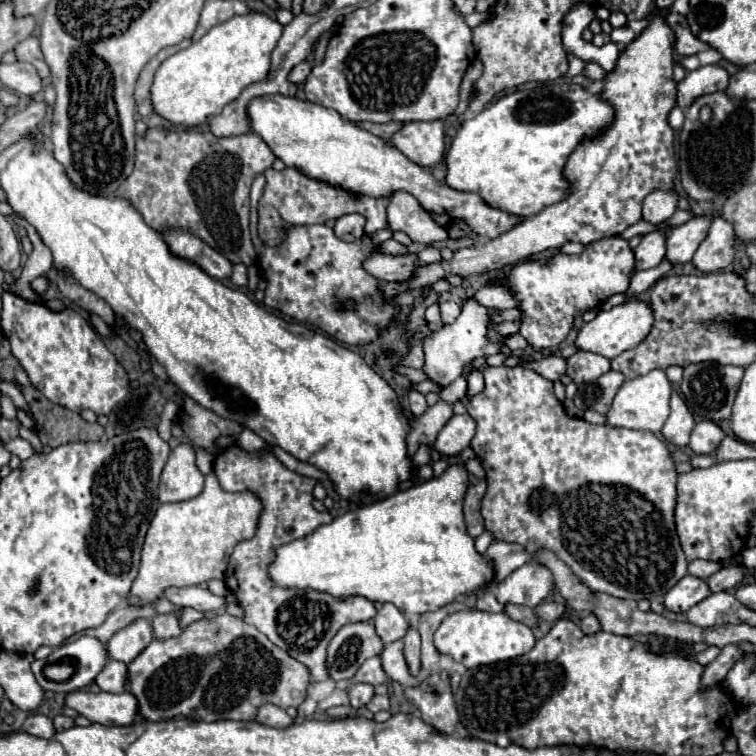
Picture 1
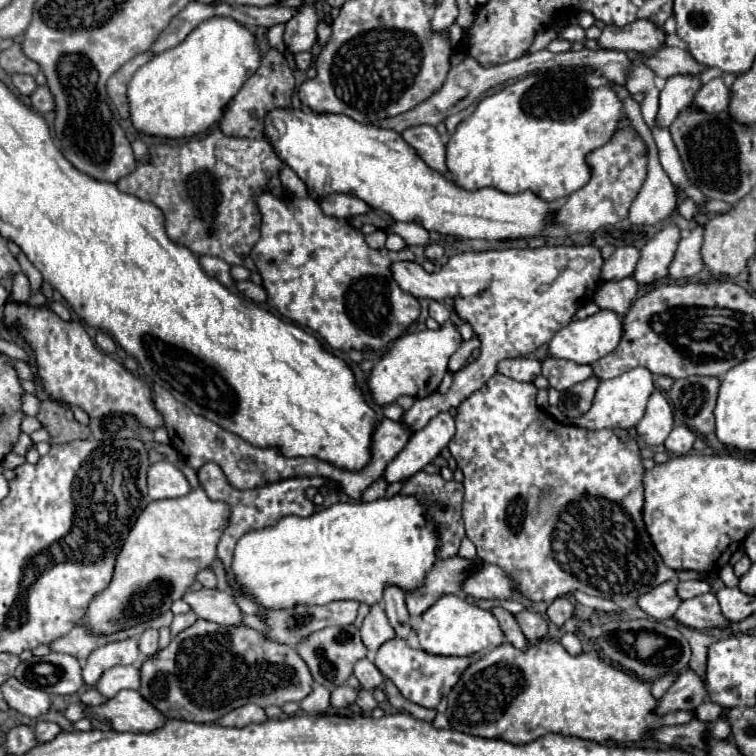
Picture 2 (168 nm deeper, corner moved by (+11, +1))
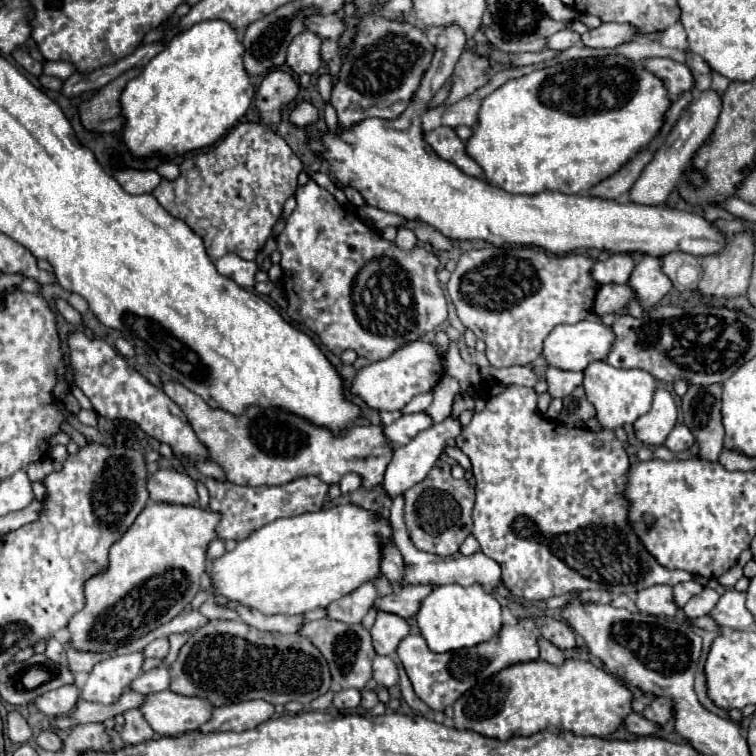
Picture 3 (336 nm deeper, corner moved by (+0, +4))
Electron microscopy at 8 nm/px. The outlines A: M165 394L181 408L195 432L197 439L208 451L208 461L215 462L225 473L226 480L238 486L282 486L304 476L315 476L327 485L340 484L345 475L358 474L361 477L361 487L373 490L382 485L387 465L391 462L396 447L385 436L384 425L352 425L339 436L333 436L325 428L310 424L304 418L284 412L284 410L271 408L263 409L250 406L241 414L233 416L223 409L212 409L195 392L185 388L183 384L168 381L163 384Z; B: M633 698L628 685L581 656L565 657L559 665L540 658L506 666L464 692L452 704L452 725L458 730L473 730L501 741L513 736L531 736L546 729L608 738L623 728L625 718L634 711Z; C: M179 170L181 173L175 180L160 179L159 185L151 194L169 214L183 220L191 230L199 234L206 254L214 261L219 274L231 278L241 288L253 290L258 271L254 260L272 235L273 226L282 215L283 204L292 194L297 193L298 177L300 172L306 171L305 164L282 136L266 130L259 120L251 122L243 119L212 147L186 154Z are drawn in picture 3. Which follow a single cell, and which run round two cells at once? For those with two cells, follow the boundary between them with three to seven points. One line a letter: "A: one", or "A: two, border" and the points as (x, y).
A: one
B: one
C: two, border (213, 260), (224, 253), (231, 252), (244, 259), (253, 261)

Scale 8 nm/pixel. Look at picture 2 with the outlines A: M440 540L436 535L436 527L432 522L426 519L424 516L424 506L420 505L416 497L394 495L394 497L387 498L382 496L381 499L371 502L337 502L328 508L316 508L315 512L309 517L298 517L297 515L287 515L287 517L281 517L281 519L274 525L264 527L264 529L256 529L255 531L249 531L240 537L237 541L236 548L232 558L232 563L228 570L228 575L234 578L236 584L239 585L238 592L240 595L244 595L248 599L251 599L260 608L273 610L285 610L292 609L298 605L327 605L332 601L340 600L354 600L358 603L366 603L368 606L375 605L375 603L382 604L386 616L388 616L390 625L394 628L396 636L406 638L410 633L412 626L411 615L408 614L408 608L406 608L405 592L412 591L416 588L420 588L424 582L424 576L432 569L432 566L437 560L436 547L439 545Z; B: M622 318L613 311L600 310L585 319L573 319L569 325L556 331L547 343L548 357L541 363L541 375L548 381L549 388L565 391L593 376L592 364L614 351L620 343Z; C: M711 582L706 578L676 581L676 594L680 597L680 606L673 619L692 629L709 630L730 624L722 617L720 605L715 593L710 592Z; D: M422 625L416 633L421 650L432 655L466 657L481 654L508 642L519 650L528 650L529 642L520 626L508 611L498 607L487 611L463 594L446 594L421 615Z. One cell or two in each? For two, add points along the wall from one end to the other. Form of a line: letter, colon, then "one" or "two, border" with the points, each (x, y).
A: two, border (404, 592), (395, 584), (389, 584), (383, 590), (381, 603)
B: two, border (548, 356), (565, 358), (579, 364), (591, 365)
C: two, border (709, 592), (704, 592), (681, 601)
D: two, border (491, 610), (499, 626), (505, 641)

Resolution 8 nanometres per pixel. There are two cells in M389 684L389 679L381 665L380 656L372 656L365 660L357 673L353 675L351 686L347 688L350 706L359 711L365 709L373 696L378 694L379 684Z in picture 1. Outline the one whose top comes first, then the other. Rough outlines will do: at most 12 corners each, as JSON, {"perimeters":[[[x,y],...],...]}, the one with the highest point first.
{"perimeters":[[[380,656],[365,660],[351,682],[389,684]],[[351,682],[347,688],[350,706],[365,709],[378,694],[372,684]]]}

